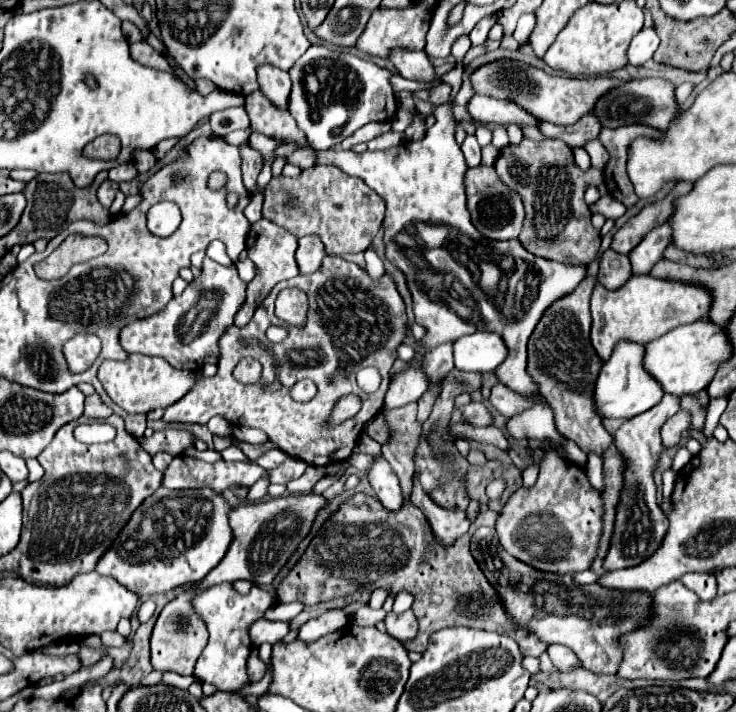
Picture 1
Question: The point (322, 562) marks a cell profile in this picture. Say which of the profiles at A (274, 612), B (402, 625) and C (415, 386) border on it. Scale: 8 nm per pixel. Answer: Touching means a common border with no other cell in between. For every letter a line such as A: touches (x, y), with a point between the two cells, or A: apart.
A: touches (291, 602)
B: touches (417, 626)
C: touches (400, 406)

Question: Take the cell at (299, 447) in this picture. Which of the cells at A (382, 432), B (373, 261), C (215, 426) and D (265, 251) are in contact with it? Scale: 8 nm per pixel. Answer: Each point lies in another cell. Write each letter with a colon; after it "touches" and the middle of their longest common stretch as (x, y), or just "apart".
A: touches (370, 419)
B: touches (371, 277)
C: touches (221, 417)
D: touches (273, 287)

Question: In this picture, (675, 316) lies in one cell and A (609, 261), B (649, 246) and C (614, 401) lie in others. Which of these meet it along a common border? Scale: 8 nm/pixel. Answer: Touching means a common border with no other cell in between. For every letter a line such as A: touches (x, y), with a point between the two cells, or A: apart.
A: touches (613, 289)
B: touches (640, 275)
C: touches (620, 342)

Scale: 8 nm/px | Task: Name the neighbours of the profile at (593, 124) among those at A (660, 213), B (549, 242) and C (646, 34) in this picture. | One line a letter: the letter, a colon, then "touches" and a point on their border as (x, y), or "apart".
A: apart
B: touches (561, 140)
C: apart

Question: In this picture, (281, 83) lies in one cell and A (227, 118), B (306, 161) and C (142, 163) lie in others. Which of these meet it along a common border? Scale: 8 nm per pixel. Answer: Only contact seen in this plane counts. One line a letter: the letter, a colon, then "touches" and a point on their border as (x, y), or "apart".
A: apart
B: apart
C: apart

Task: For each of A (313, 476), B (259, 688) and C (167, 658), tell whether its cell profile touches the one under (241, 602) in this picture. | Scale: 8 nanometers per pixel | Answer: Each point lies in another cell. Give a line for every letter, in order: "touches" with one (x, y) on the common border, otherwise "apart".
A: apart
B: touches (244, 687)
C: touches (205, 629)

